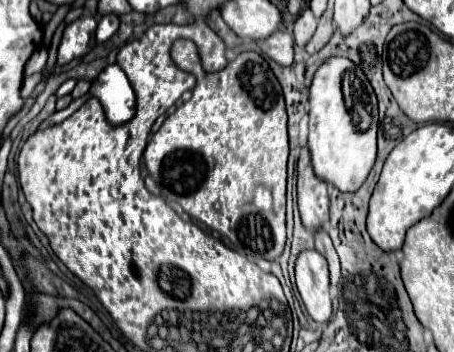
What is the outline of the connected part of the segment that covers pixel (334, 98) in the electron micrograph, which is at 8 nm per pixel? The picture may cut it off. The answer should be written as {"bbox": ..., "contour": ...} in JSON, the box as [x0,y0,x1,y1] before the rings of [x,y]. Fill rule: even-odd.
{"bbox":[308,56,379,192],"contour":[[[330,56],[330,58],[328,58],[328,60],[326,60],[326,62],[324,62],[324,64],[320,64],[320,68],[318,68],[318,70],[316,70],[316,74],[314,74],[314,80],[312,80],[312,86],[310,86],[310,112],[308,112],[308,116],[310,116],[310,132],[308,132],[308,150],[310,150],[310,156],[312,156],[312,166],[314,166],[314,172],[316,172],[316,176],[318,176],[318,178],[322,178],[322,180],[326,180],[326,182],[332,182],[332,184],[334,184],[334,186],[336,186],[336,188],[338,188],[338,190],[340,190],[340,192],[352,192],[352,190],[358,190],[358,188],[360,188],[360,186],[362,186],[362,182],[364,182],[364,180],[366,180],[366,176],[368,176],[368,172],[370,172],[370,170],[372,170],[372,166],[374,166],[374,160],[376,160],[377,157],[377,134],[378,134],[378,124],[379,124],[379,116],[378,116],[378,101],[377,101],[377,97],[373,91],[373,88],[369,85],[368,81],[366,81],[367,78],[365,76],[365,74],[363,73],[362,69],[358,66],[356,66],[354,64],[354,62],[352,62],[352,60],[348,60],[348,58],[340,58],[340,56]],[[346,70],[352,70],[354,72],[356,72],[356,76],[362,81],[362,83],[365,84],[365,92],[367,93],[368,97],[369,97],[369,103],[371,103],[371,116],[372,116],[372,123],[371,126],[369,127],[368,130],[366,130],[366,132],[362,132],[362,130],[356,130],[356,126],[354,126],[354,124],[352,124],[352,116],[350,116],[350,112],[348,112],[348,110],[346,110],[346,104],[344,104],[344,96],[342,96],[342,74],[344,74],[344,72],[346,72]]]}

